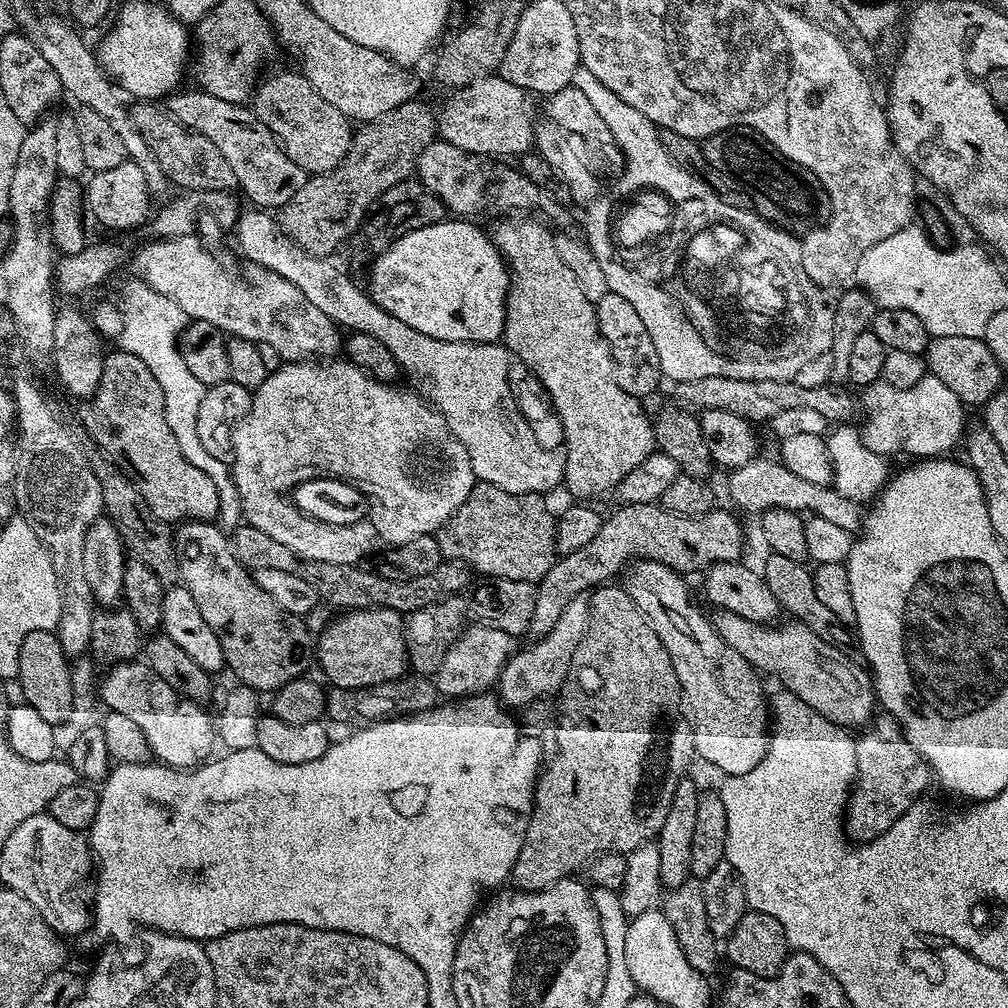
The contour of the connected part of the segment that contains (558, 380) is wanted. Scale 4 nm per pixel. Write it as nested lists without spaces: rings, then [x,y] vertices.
[[[578,278],[573,280],[510,280],[503,343],[540,379],[548,391],[560,428],[564,431],[563,487],[580,502],[592,502],[595,496],[604,496],[615,490],[626,474],[641,466],[656,445],[653,421],[640,409],[641,401],[618,386],[611,347],[599,330],[596,305],[586,300]]]

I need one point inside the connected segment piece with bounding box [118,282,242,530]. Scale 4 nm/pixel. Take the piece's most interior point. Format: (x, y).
(153, 325)

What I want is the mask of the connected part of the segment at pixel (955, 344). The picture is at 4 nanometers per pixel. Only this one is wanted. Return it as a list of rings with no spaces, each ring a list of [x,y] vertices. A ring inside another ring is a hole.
[[[933,336],[922,359],[927,371],[949,390],[954,390],[965,406],[983,406],[1000,391],[1005,383],[1005,369],[1001,368],[988,343],[982,338],[958,338],[957,336]],[[1004,380],[1004,381],[1003,381]]]

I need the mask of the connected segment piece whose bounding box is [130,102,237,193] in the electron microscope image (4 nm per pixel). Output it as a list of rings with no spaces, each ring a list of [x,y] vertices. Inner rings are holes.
[[[136,102],[133,105],[130,108],[130,115],[134,126],[138,130],[138,134],[142,134],[146,146],[150,146],[158,166],[164,171],[164,179],[169,185],[177,184],[180,187],[178,189],[189,192],[214,191],[231,193],[237,187],[234,170],[230,170],[230,162],[226,162],[226,158],[222,158],[222,150],[218,150],[218,146],[214,146],[214,142],[210,142],[210,138],[206,138],[201,132],[193,132],[192,129],[182,126],[172,117],[172,113],[168,111],[167,107],[160,105],[159,108],[159,103]]]

